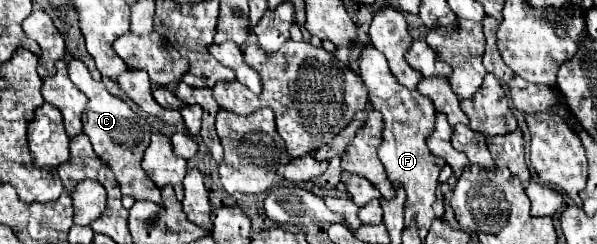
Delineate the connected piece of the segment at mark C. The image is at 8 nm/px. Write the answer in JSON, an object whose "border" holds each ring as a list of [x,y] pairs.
{"border":[[[72,59],[68,63],[68,73],[70,73],[70,81],[90,99],[88,109],[84,111],[84,117],[82,117],[84,133],[90,137],[96,155],[114,173],[122,195],[130,195],[136,201],[162,203],[160,189],[152,183],[152,179],[148,179],[148,175],[140,167],[144,151],[148,149],[148,143],[150,143],[150,125],[146,123],[146,119],[136,115],[124,101],[110,95],[102,81],[94,81],[90,71],[86,69],[86,65],[80,59]]]}

